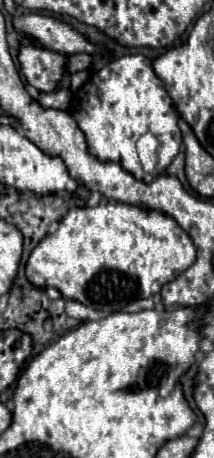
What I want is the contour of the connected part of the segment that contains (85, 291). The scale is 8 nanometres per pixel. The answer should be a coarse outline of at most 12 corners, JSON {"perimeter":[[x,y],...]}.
{"perimeter":[[74,207],[26,277],[96,311],[196,261],[166,213]]}

